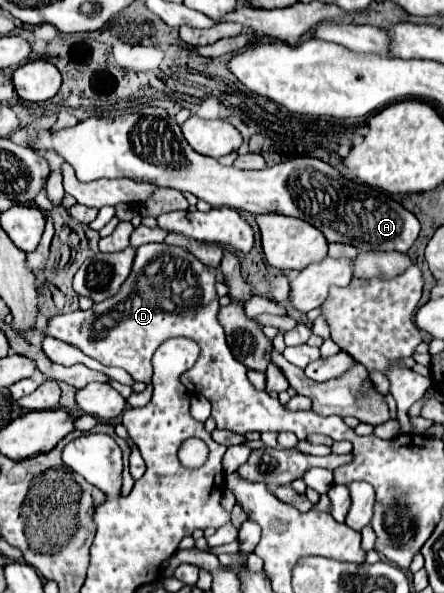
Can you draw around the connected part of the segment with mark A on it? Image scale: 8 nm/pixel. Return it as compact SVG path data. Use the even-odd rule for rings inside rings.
M142 107L136 113L122 115L116 119L98 119L90 117L86 121L80 121L76 127L62 129L58 133L42 131L38 137L38 149L46 151L52 149L60 153L74 169L80 181L94 181L94 179L118 179L118 177L130 177L136 181L154 183L158 187L170 187L178 191L188 191L196 195L198 199L210 203L212 207L232 207L242 209L254 215L260 213L280 213L288 217L298 217L302 221L308 221L316 229L320 229L328 243L346 243L354 245L360 251L398 251L398 249L410 249L420 233L418 219L406 211L400 203L390 199L384 191L366 187L362 183L344 179L342 175L334 175L334 167L322 163L314 157L294 157L284 163L278 163L274 167L266 167L262 171L242 171L226 165L220 165L216 159L210 159L206 155L196 153L184 139L180 125L160 107Z

